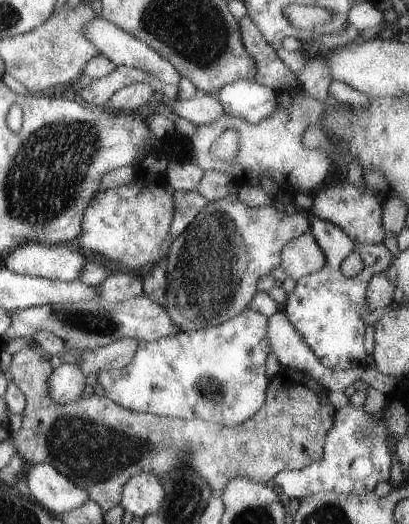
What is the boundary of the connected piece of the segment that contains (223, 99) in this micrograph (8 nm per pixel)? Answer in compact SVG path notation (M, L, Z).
M257 79L235 80L216 94L224 113L250 124L258 124L275 111L283 98L277 91L261 85Z

